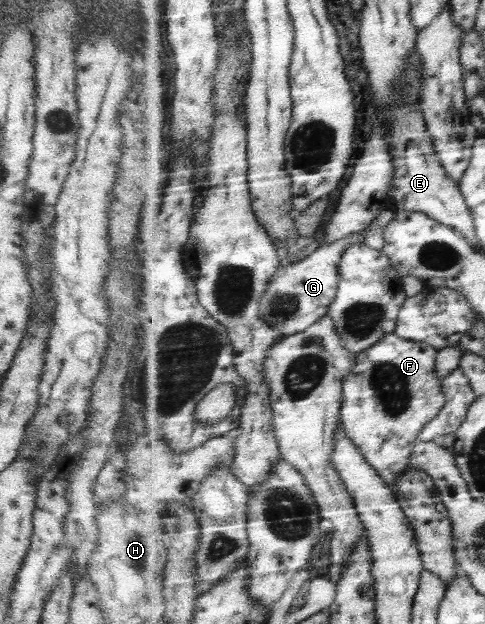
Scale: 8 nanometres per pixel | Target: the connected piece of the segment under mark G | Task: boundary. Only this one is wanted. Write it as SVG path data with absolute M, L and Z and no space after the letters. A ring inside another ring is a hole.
M367 230L347 236L332 244L322 245L310 256L289 266L283 266L269 281L268 292L261 299L261 316L283 334L293 335L309 329L328 315L331 304L337 299L340 286L339 263L349 247L367 241Z

